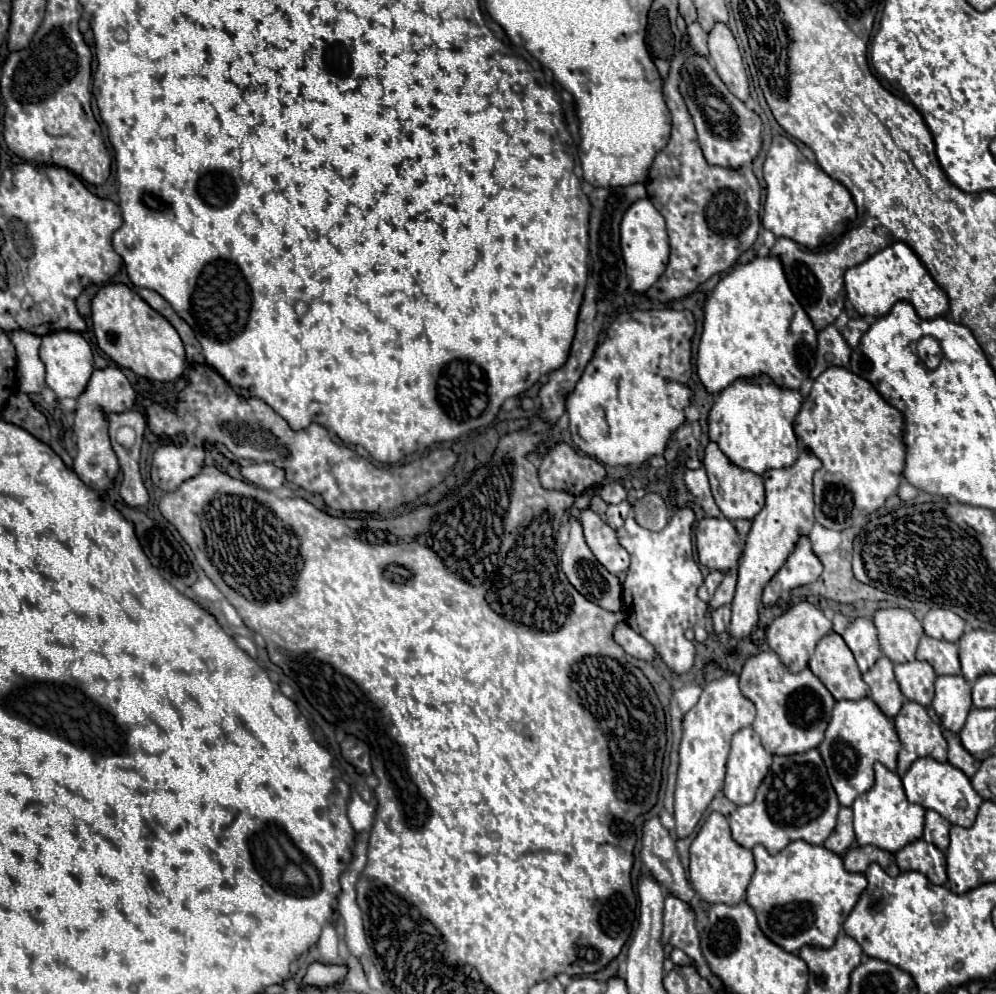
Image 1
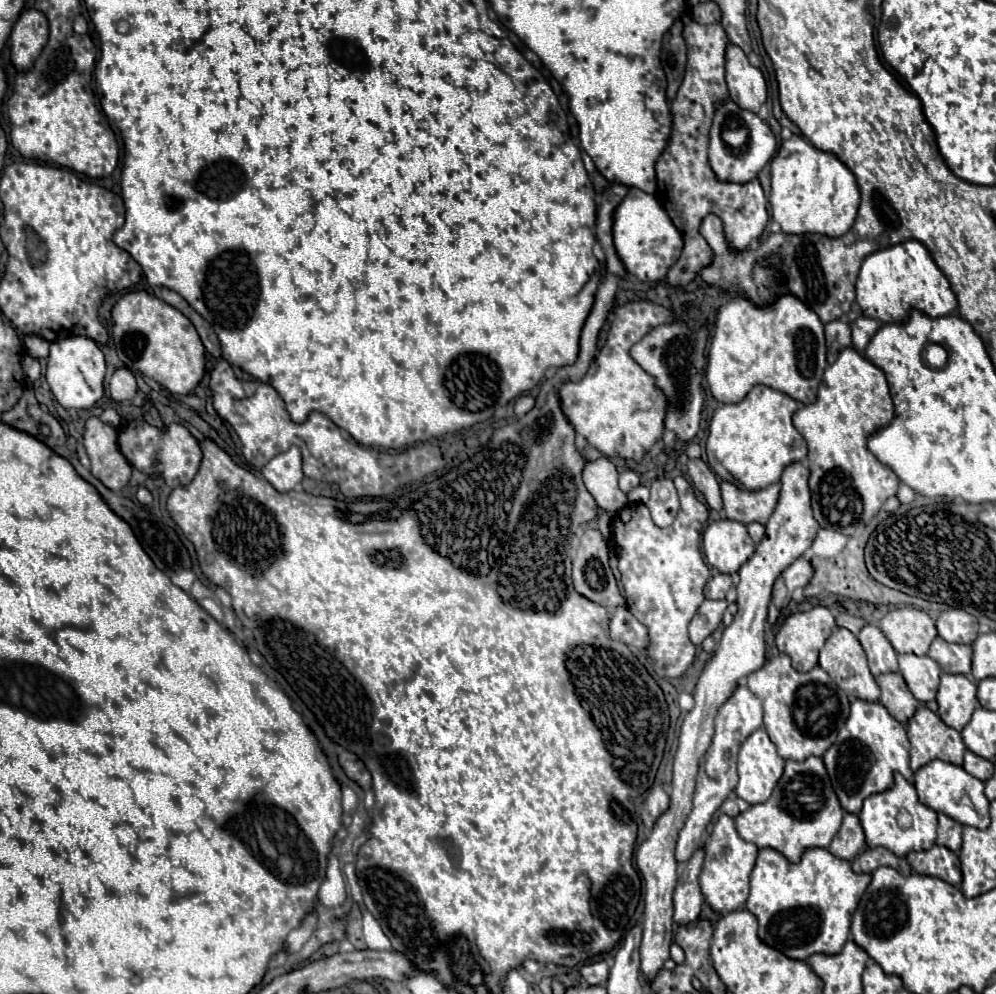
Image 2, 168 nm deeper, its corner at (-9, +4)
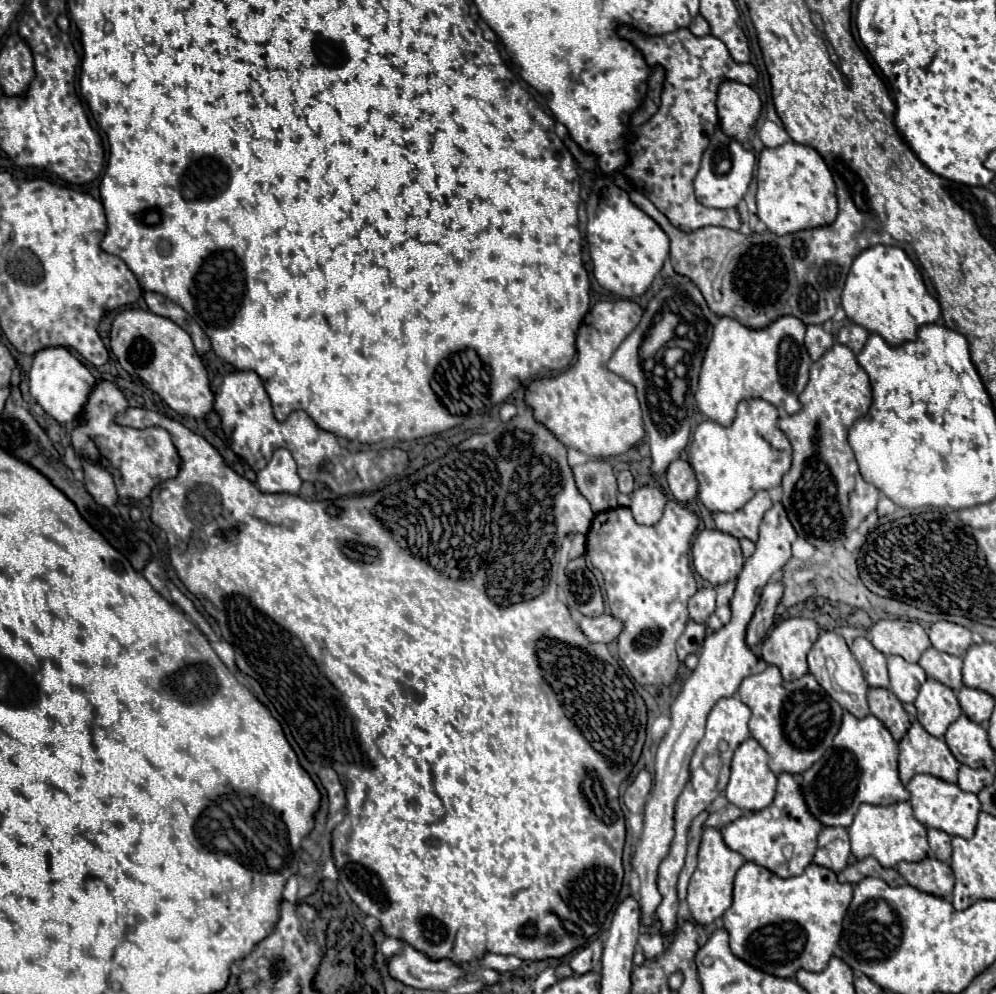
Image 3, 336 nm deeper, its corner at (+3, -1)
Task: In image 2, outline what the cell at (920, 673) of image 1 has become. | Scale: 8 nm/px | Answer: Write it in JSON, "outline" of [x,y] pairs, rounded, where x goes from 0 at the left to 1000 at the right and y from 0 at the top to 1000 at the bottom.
{"outline":[[[903,659],[903,677],[911,685],[915,697],[921,705],[931,707],[941,701],[945,673],[935,661],[921,659]]]}

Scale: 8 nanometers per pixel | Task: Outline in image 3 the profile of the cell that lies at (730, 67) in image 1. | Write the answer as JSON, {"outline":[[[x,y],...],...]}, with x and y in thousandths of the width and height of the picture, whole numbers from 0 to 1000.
{"outline":[[[726,82],[722,87],[722,129],[728,137],[748,145],[752,133],[764,115],[764,101],[756,89],[742,82]]]}

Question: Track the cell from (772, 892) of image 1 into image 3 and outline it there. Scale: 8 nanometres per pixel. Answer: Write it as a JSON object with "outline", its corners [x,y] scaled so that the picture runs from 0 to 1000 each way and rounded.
{"outline":[[[748,867],[738,881],[736,909],[724,922],[736,960],[782,984],[796,984],[802,972],[824,978],[842,950],[854,897],[854,889],[844,889],[838,877],[820,869],[812,869],[804,881],[782,883],[766,871]]]}

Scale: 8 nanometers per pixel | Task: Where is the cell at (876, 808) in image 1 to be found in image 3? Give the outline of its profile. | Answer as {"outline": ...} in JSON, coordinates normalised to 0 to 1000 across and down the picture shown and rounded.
{"outline":[[[901,807],[895,811],[864,809],[856,829],[850,833],[854,843],[854,857],[860,865],[877,861],[887,873],[899,873],[903,867],[925,867],[931,863],[931,833],[919,825],[913,807]]]}

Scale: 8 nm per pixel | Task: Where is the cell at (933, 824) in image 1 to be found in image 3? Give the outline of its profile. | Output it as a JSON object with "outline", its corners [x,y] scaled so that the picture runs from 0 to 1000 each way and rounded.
{"outline":[[[933,835],[933,861],[945,867],[955,865],[955,841],[945,835]]]}

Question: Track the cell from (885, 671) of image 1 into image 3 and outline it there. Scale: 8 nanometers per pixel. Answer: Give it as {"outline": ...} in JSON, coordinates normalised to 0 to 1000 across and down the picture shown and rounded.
{"outline":[[[874,692],[870,704],[872,704],[874,718],[881,720],[891,730],[899,746],[903,746],[915,730],[915,724],[907,714],[907,708],[889,692]]]}

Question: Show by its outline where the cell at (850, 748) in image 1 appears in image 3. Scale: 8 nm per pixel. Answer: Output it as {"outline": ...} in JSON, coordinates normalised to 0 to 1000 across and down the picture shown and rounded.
{"outline":[[[848,716],[836,751],[822,767],[818,767],[810,777],[804,779],[804,797],[812,817],[826,831],[852,833],[856,821],[860,819],[860,813],[866,807],[881,811],[911,807],[913,797],[909,795],[901,779],[901,757],[901,746],[879,720],[862,724],[856,718]]]}

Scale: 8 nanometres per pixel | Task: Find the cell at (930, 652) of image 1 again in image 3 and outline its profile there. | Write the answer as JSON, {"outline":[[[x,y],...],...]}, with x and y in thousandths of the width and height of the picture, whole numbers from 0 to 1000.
{"outline":[[[931,652],[931,656],[927,656],[927,660],[923,662],[923,670],[931,676],[933,682],[943,684],[945,688],[953,690],[957,696],[961,696],[967,690],[965,684],[967,664],[963,660],[955,660],[939,652]]]}

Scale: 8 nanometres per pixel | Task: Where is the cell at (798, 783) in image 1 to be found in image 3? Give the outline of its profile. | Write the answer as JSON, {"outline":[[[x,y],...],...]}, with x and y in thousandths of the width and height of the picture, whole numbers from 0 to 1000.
{"outline":[[[782,779],[780,785],[780,799],[774,811],[736,825],[732,831],[724,833],[724,839],[726,847],[734,855],[742,857],[750,867],[758,867],[782,883],[794,883],[802,881],[814,869],[820,841],[826,831],[810,817],[810,809],[806,809],[806,799],[802,797],[798,781]]]}

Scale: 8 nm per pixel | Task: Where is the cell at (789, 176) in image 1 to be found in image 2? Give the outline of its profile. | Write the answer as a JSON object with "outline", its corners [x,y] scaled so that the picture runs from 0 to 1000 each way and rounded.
{"outline":[[[806,138],[786,142],[774,162],[774,216],[788,234],[822,234],[830,238],[848,236],[860,216],[864,202],[858,176],[838,156],[818,150]]]}

